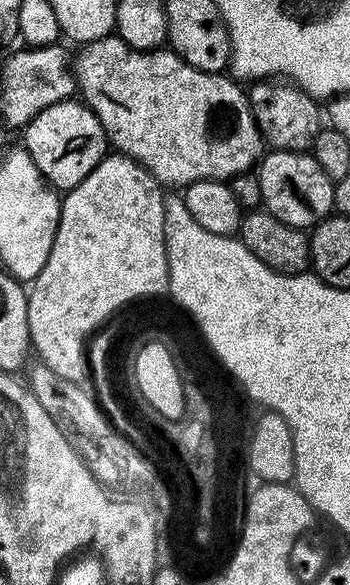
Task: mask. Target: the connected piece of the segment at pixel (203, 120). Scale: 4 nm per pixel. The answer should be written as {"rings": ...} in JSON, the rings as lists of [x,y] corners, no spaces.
{"rings":[[[109,36],[97,42],[81,45],[79,50],[80,55],[77,58],[75,55],[74,58],[74,73],[78,90],[81,95],[84,93],[82,98],[88,109],[94,111],[98,116],[98,120],[104,129],[105,139],[110,143],[111,149],[125,154],[126,157],[134,159],[141,166],[145,166],[156,177],[157,182],[165,187],[177,186],[177,188],[183,188],[202,180],[233,180],[239,174],[249,173],[265,153],[266,141],[256,123],[249,91],[245,87],[240,87],[243,85],[239,81],[233,80],[227,73],[211,74],[210,72],[202,72],[198,68],[186,64],[186,60],[178,57],[176,51],[171,48],[136,50],[133,46],[127,46],[119,36]]]}

